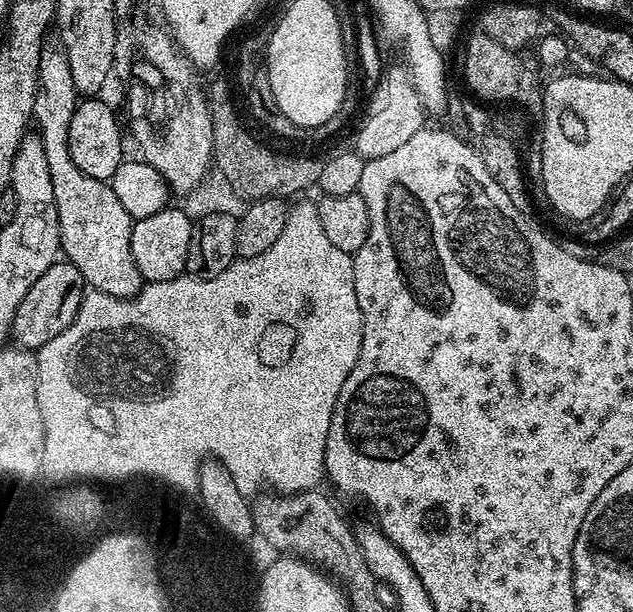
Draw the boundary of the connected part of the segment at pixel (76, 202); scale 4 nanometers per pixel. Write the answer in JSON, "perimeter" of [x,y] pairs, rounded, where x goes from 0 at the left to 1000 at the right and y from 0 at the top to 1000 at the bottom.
{"perimeter":[[[84,67],[73,69],[62,106],[51,199],[68,230],[81,304],[87,307],[87,342],[93,348],[101,422],[125,440],[145,474],[161,475],[175,485],[207,489],[220,480],[226,467],[220,433],[213,433],[213,420],[207,420],[207,381],[213,359],[194,342],[172,296],[137,289],[137,283],[112,263],[106,211],[112,211],[112,191],[118,191],[125,157],[118,132],[112,129],[112,106],[106,103],[103,78]]]}

